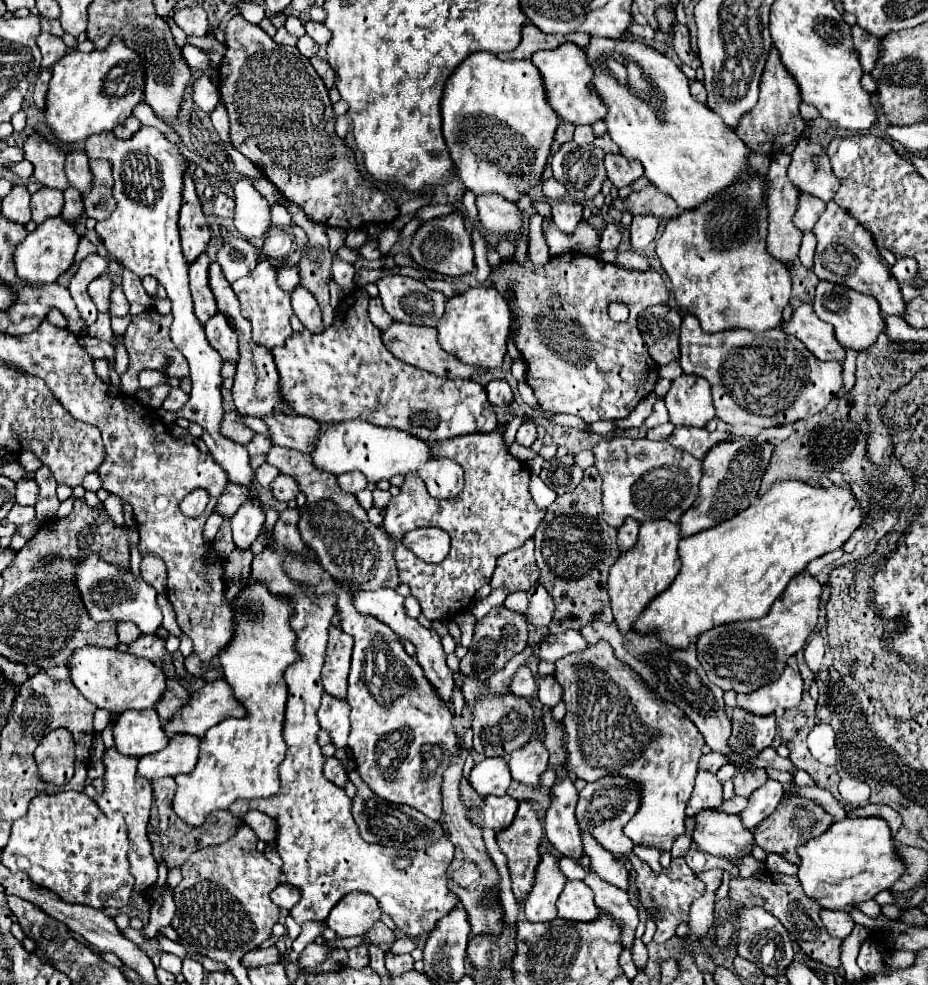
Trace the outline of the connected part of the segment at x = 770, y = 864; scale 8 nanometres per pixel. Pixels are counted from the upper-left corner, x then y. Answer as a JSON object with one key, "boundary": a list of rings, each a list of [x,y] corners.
{"boundary":[[[771,853],[767,856],[766,869],[768,872],[777,872],[794,876],[798,871],[798,865],[791,864],[782,856]]]}

